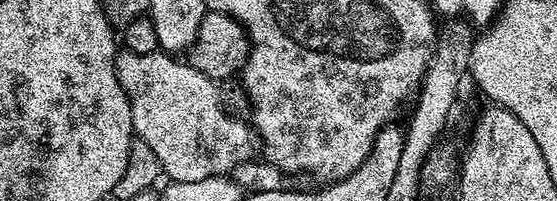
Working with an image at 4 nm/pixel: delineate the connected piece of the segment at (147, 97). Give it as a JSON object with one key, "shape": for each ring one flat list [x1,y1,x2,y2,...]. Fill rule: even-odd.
{"shape":[[123,49,116,56,115,70,117,79,129,99,131,108,131,127,138,140,149,143,153,155,161,163,164,174,171,181,193,183,197,179,210,177,226,177,234,174,241,163,252,160,251,153,257,149,257,141,253,129,246,120,230,117,219,102,219,87,211,78,201,75,186,60,178,56,156,51,149,55,137,55,133,51]]}

